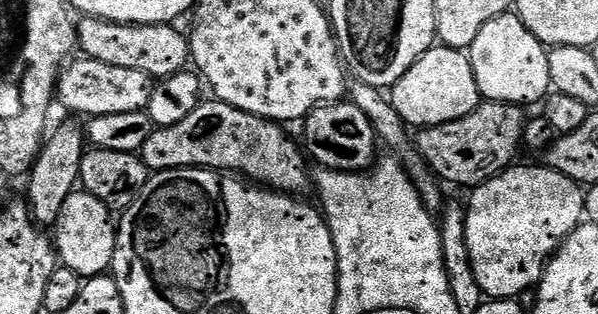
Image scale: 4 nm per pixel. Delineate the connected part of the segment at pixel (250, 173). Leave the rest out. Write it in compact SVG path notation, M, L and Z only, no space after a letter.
M203 101L198 108L184 121L176 121L176 125L157 128L148 141L144 141L140 158L145 161L151 172L168 171L172 167L206 167L209 171L237 173L258 185L283 193L302 193L311 182L311 172L306 172L307 156L303 148L298 147L286 136L287 128L281 123L273 123L271 119L261 119L252 113L244 113L227 103Z

